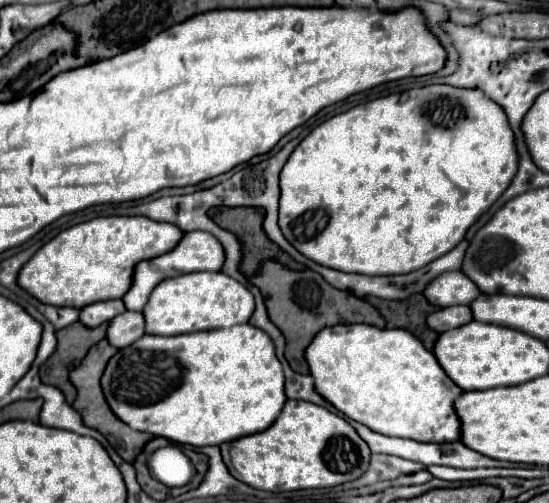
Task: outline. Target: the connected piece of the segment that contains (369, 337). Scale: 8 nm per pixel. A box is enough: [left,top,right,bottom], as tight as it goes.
[304,325,462,443]

